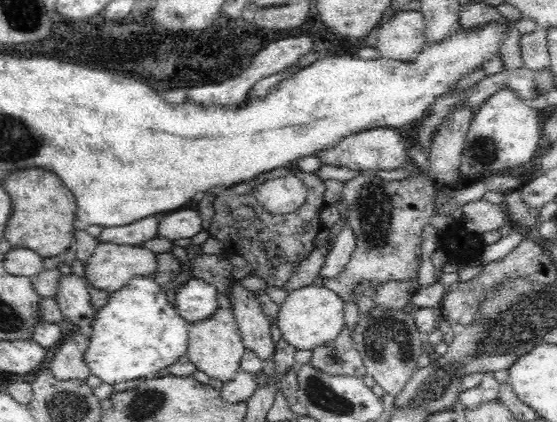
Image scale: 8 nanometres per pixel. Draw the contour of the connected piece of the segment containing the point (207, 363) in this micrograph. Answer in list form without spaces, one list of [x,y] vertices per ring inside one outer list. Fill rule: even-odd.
[[[218,307],[207,319],[189,323],[187,330],[187,356],[198,371],[206,373],[210,379],[218,379],[224,384],[240,371],[240,358],[244,350],[237,320],[230,309]]]

